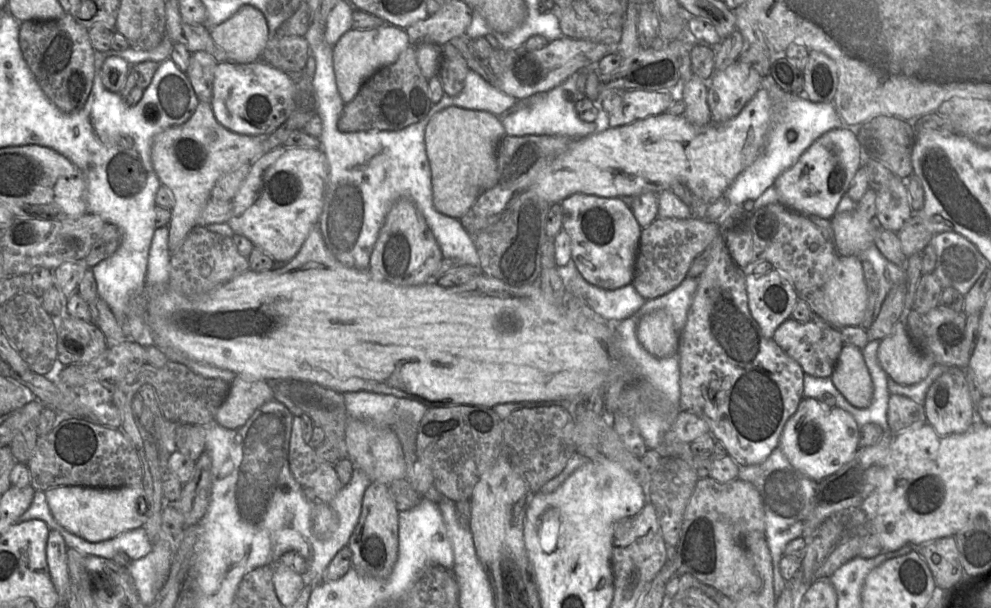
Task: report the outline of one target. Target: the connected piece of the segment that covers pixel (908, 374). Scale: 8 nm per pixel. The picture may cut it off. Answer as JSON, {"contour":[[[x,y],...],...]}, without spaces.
{"contour":[[[903,321],[881,340],[877,358],[887,375],[900,385],[919,383],[935,365],[915,345]]]}

